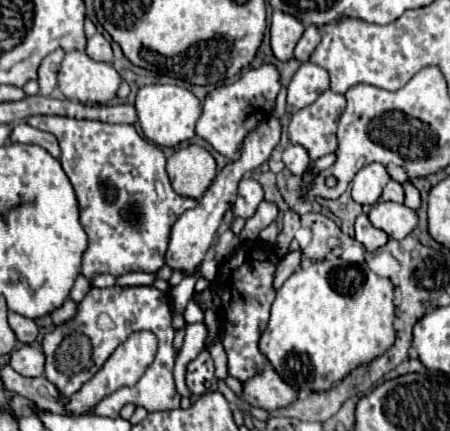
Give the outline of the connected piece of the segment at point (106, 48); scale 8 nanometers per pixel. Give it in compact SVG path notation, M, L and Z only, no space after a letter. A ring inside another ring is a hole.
M96 33L94 37L88 39L88 45L86 45L86 53L96 59L96 61L112 61L112 47L110 43L104 39L102 33Z

